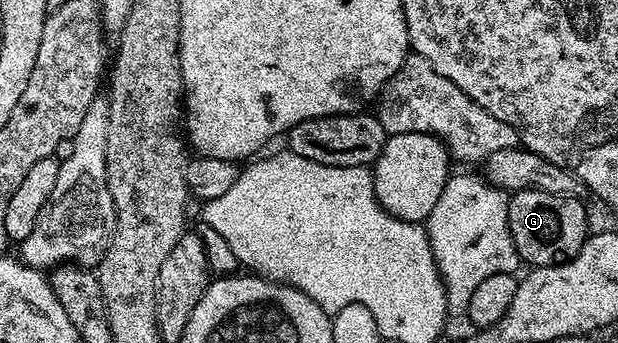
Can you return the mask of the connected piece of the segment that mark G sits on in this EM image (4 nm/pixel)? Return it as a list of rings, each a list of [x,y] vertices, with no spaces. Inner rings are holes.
[[[525,188],[509,195],[509,228],[518,260],[530,268],[552,267],[558,261],[578,255],[590,230],[580,198],[559,193],[543,193]]]

